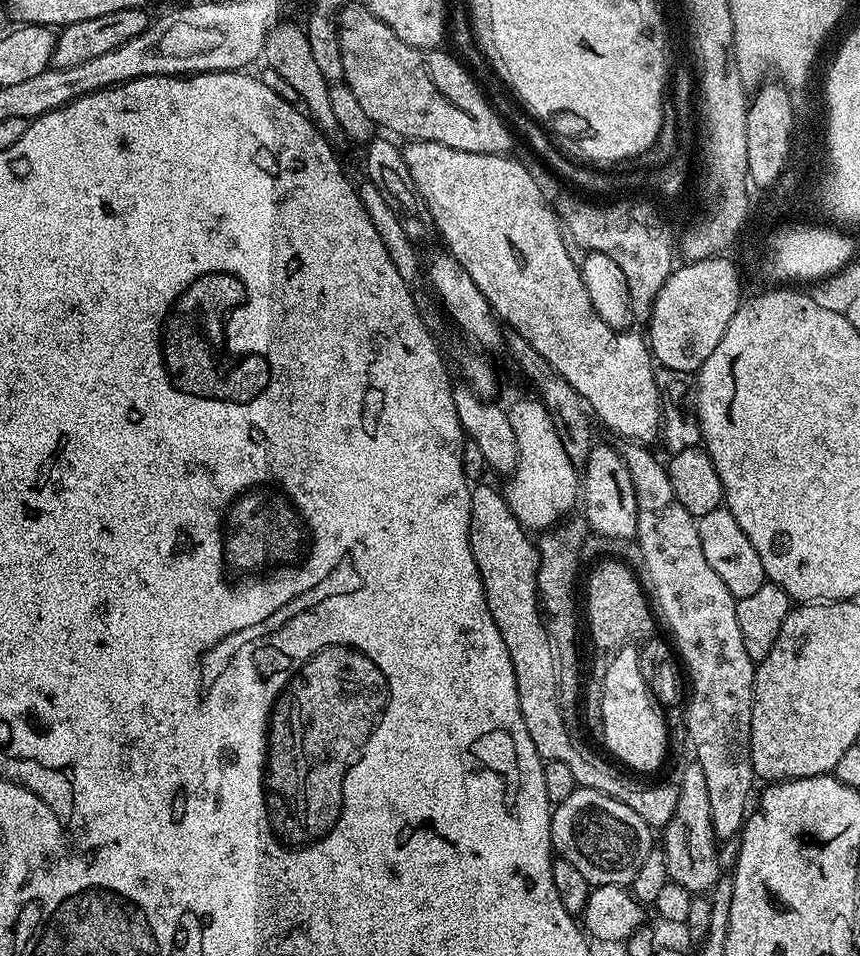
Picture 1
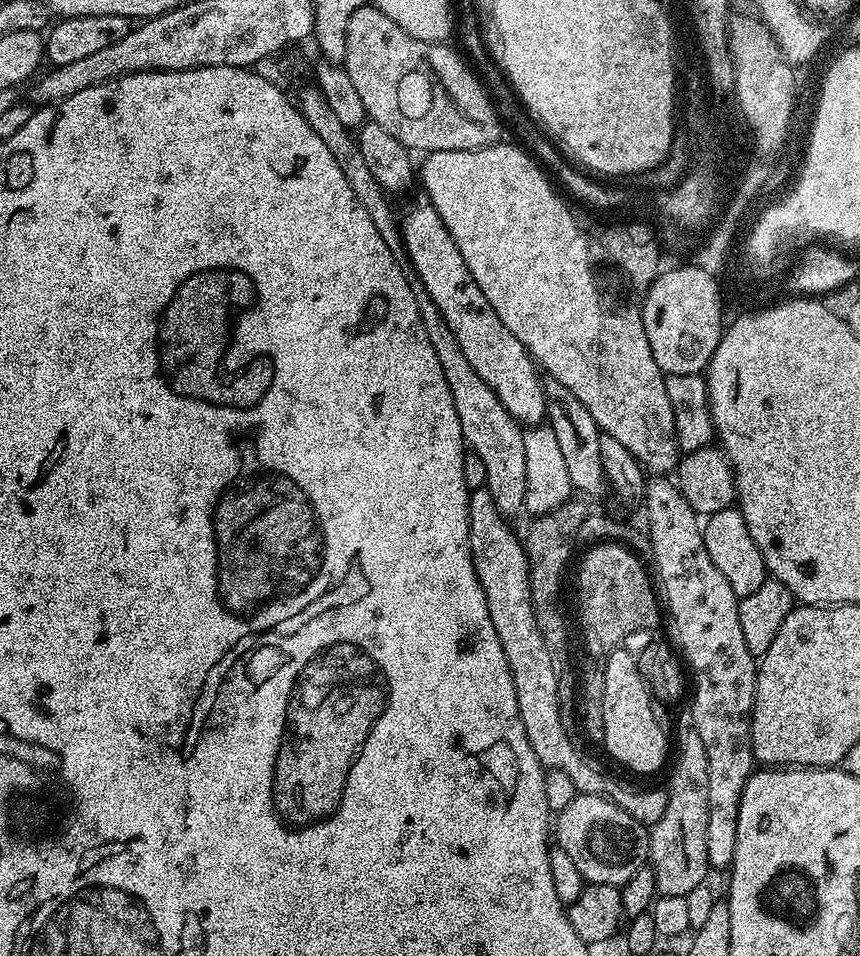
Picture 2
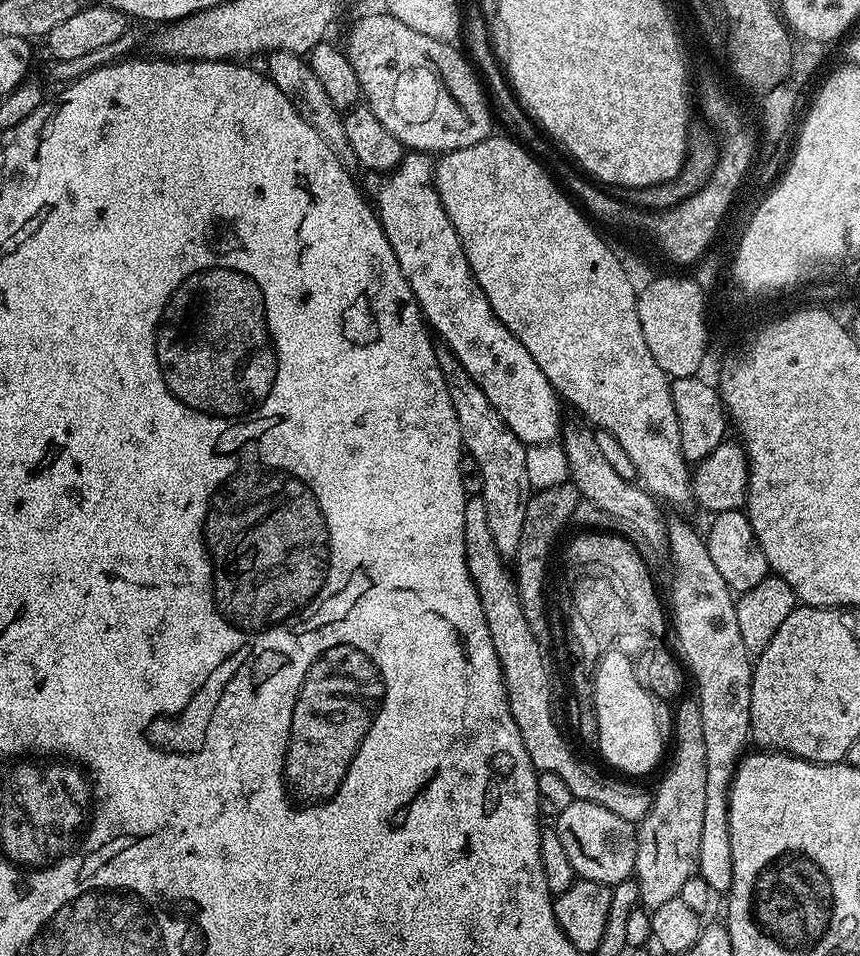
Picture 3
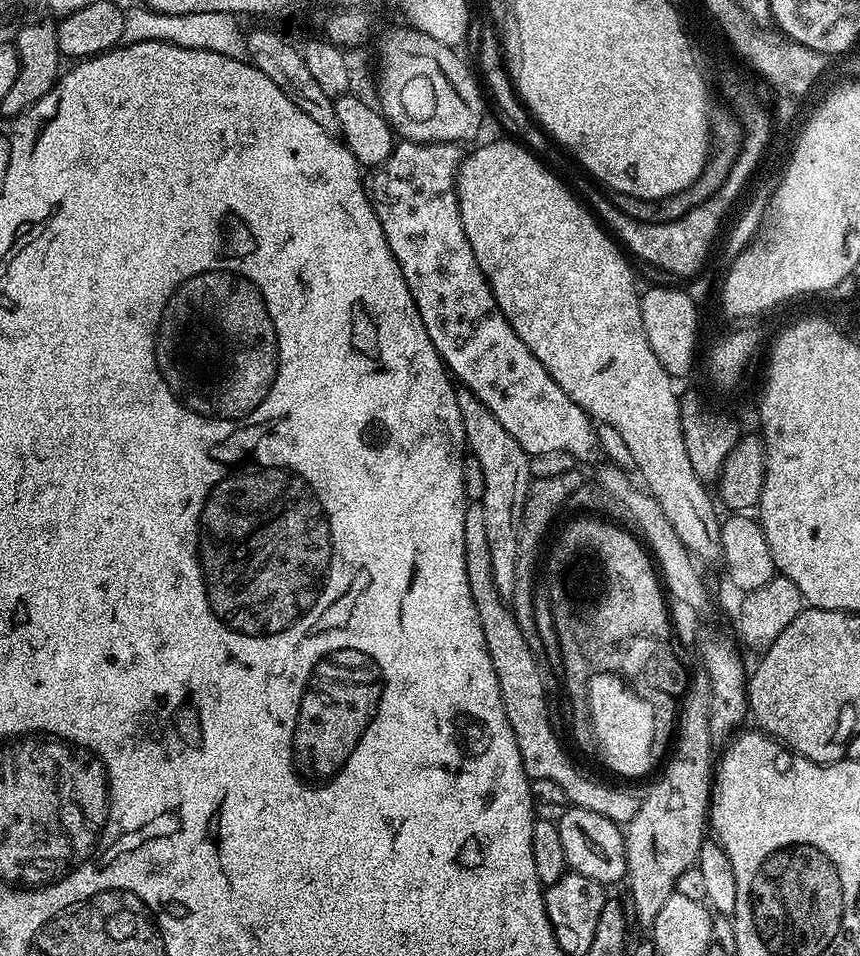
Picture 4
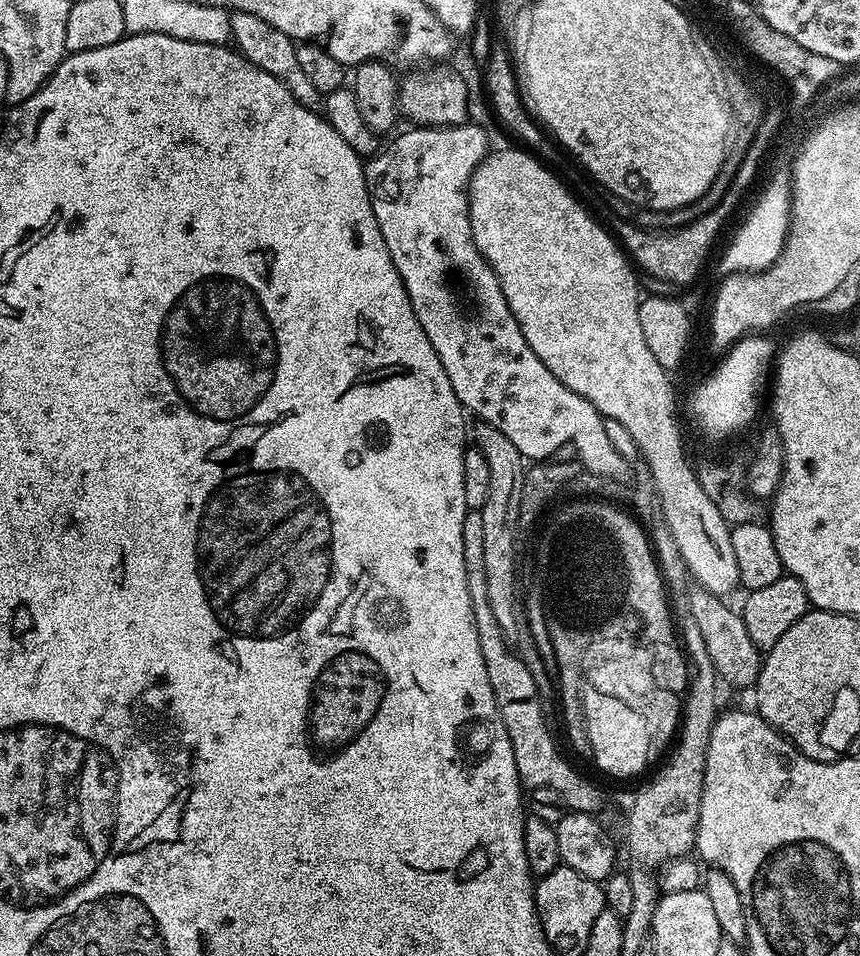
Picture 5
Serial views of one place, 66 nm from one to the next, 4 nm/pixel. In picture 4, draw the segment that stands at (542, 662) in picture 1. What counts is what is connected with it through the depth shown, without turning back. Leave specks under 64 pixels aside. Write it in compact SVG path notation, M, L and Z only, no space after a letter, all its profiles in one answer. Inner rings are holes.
M472 502L464 509L464 525L462 526L462 542L464 543L464 557L466 558L466 578L470 582L470 594L474 598L474 606L478 610L478 618L482 622L482 634L486 634L486 650L490 654L490 662L494 662L494 674L498 674L498 690L502 690L502 706L506 710L506 718L510 728L514 730L514 738L518 742L518 752L522 754L524 773L529 781L538 778L550 778L566 790L569 805L582 810L594 810L594 814L602 814L610 818L610 822L627 826L638 813L641 797L627 792L624 788L615 788L612 784L603 784L592 776L580 776L576 764L564 753L556 732L552 729L552 720L548 717L548 696L544 693L544 676L540 673L541 661L530 650L526 633L518 626L515 614L506 603L505 597L494 586L494 574L490 570L490 546L486 539L486 514L483 503Z

